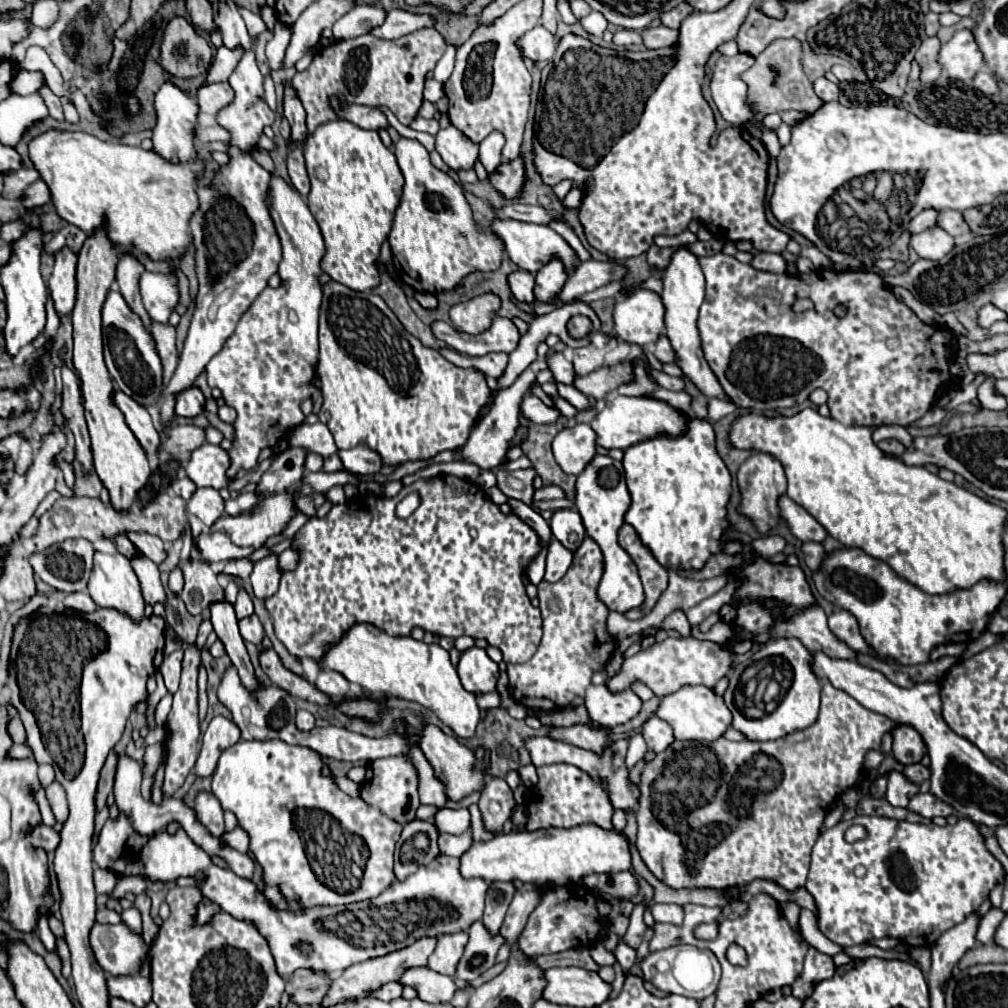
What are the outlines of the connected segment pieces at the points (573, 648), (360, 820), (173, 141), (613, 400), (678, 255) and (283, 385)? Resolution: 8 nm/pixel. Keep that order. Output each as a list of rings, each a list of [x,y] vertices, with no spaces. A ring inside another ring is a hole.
[[[584,537],[582,545],[574,551],[574,561],[566,575],[558,583],[540,583],[538,585],[538,599],[540,599],[540,611],[542,611],[542,641],[538,645],[538,651],[528,663],[522,665],[508,665],[508,691],[516,699],[516,703],[528,707],[528,709],[542,709],[542,711],[556,711],[570,705],[570,701],[576,695],[586,695],[586,687],[590,687],[590,679],[596,671],[602,671],[602,667],[608,663],[608,657],[616,649],[616,639],[606,629],[606,619],[610,609],[598,599],[598,583],[602,579],[602,567],[604,557],[594,543],[594,539]]]
[[[238,741],[236,745],[228,747],[222,751],[220,759],[218,759],[218,765],[216,765],[216,771],[212,775],[212,793],[218,797],[218,801],[222,803],[224,809],[232,811],[236,817],[238,817],[238,823],[244,831],[248,831],[250,835],[250,849],[254,851],[254,859],[256,863],[262,865],[264,869],[264,883],[266,885],[280,885],[282,887],[282,893],[286,899],[298,899],[302,907],[316,907],[316,905],[348,905],[348,903],[354,903],[354,901],[366,901],[366,899],[372,899],[372,897],[378,897],[392,881],[394,881],[394,873],[392,873],[392,855],[394,855],[394,845],[396,841],[400,839],[400,831],[402,831],[402,825],[388,819],[386,815],[382,815],[380,811],[376,811],[374,807],[366,805],[362,799],[354,799],[346,793],[342,793],[332,777],[322,777],[320,775],[320,769],[322,769],[322,759],[316,751],[310,751],[308,747],[300,747],[300,745],[288,745],[288,743],[282,743],[282,741]],[[300,827],[316,827],[316,833],[300,833]],[[358,835],[366,847],[366,855],[354,855],[352,853],[352,837]]]
[[[166,83],[156,93],[156,111],[158,111],[158,123],[154,127],[152,135],[152,151],[156,155],[162,155],[162,159],[170,163],[186,163],[192,159],[192,129],[198,125],[198,103],[192,101],[186,93],[182,93],[176,85]]]
[[[610,393],[604,401],[604,409],[598,411],[598,415],[592,419],[590,427],[596,433],[598,445],[604,449],[626,449],[638,441],[644,441],[646,437],[656,435],[682,435],[686,429],[686,417],[676,411],[674,407],[666,405],[664,401],[648,399],[648,397],[624,397],[618,393]]]
[[[678,249],[670,261],[670,265],[664,271],[664,291],[662,291],[662,303],[666,307],[664,313],[664,335],[670,339],[670,345],[676,353],[674,365],[678,365],[684,373],[684,377],[706,397],[716,397],[716,399],[728,399],[726,393],[722,391],[722,385],[718,383],[716,375],[710,371],[702,347],[700,347],[700,335],[696,327],[698,319],[698,309],[704,301],[704,275],[698,265],[696,255],[692,255],[688,249]]]
[[[274,175],[270,181],[270,193],[268,193],[268,207],[276,225],[276,231],[282,241],[282,261],[278,275],[282,279],[280,287],[272,289],[266,287],[256,301],[250,305],[250,309],[242,315],[238,321],[238,327],[234,333],[226,339],[220,353],[216,353],[210,363],[206,365],[208,373],[208,385],[218,387],[222,391],[222,397],[228,407],[232,407],[238,417],[234,419],[234,441],[230,455],[230,467],[226,473],[229,479],[234,479],[240,469],[250,471],[252,463],[258,461],[258,455],[266,447],[274,447],[282,437],[286,437],[292,429],[300,427],[306,419],[300,405],[304,399],[316,393],[314,385],[314,367],[318,365],[318,311],[322,303],[322,283],[318,277],[322,275],[322,257],[326,253],[320,227],[310,213],[306,201],[300,197],[300,193],[292,191],[290,185]]]

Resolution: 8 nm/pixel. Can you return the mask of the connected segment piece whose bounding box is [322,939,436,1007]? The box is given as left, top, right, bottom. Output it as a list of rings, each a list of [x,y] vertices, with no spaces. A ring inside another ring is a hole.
[[[418,939],[418,943],[412,943],[410,947],[404,947],[402,951],[394,951],[394,953],[378,957],[378,959],[368,959],[366,963],[358,963],[358,965],[346,969],[338,979],[332,981],[330,993],[324,997],[322,1005],[328,1007],[328,1005],[334,1005],[334,1003],[340,1003],[340,1001],[346,1001],[346,999],[366,997],[370,991],[382,987],[384,983],[398,981],[404,969],[408,969],[408,967],[424,967],[430,953],[434,951],[434,947],[436,947],[436,939]]]

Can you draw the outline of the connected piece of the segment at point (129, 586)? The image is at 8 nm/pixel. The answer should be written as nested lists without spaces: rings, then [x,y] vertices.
[[[94,551],[94,567],[92,567],[92,573],[88,579],[88,593],[98,607],[114,607],[114,609],[130,615],[136,621],[140,621],[144,617],[144,597],[140,591],[138,577],[134,575],[130,561],[120,553],[110,555],[110,553]]]

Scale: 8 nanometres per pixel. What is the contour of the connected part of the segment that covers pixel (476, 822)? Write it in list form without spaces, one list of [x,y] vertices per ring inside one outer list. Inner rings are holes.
[[[472,804],[469,806],[469,812],[471,814],[471,830],[474,842],[486,841],[492,839],[495,835],[489,833],[484,829],[482,823],[482,817],[478,805]]]

